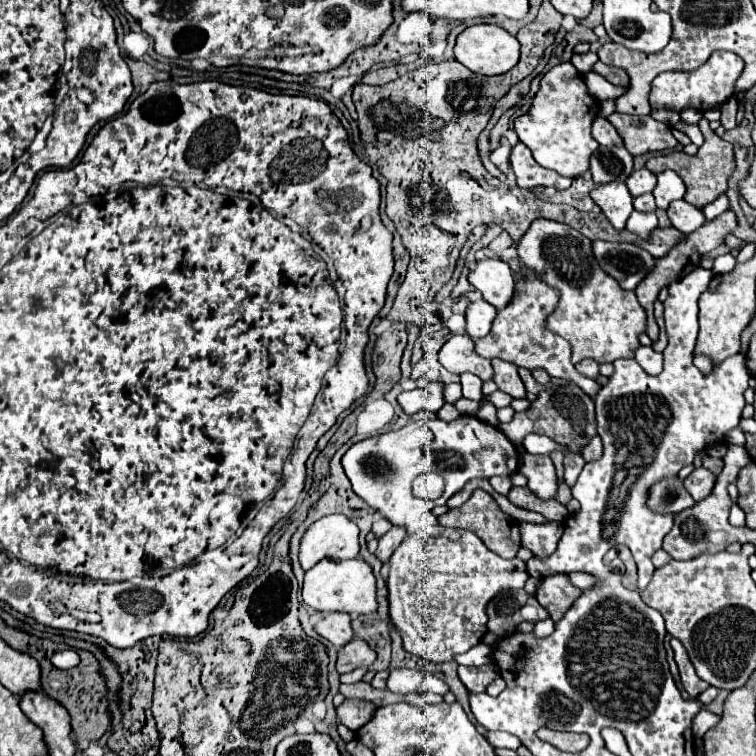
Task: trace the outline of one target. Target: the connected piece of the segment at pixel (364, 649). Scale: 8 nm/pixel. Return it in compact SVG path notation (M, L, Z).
M353 638L337 654L337 672L347 674L355 668L365 668L365 666L373 664L375 658L377 658L377 654L369 648L369 644L365 640Z

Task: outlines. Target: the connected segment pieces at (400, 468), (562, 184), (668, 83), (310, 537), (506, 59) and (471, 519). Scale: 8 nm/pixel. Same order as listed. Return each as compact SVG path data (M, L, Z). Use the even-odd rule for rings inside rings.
M463 414L451 422L443 422L437 418L427 420L425 424L435 434L433 442L425 448L405 452L399 432L387 432L353 444L343 456L343 470L351 480L351 488L355 490L355 494L363 498L363 502L367 502L373 510L377 510L383 518L387 518L393 526L405 524L405 514L411 510L411 484L419 474L439 472L445 478L445 492L435 502L443 506L471 478L509 476L519 466L519 454L515 446L505 438L505 434L495 426L487 426L487 422L479 422L479 418L475 416Z
M523 142L513 146L509 162L511 162L511 168L517 176L519 188L533 190L537 186L553 186L557 190L565 190L571 186L571 178L561 176L555 170L547 170L547 168L539 166L535 162L535 158L531 156L531 150Z
M713 52L703 66L689 72L661 72L653 80L653 90L649 96L651 108L673 108L677 112L683 108L695 108L699 112L719 108L727 102L727 98L733 96L733 86L741 72L743 60L733 52Z
M331 514L307 528L299 546L303 570L313 568L321 558L355 558L359 554L359 528L343 514Z
M475 24L475 26L465 28L457 36L455 60L461 62L471 72L481 74L481 76L503 74L503 72L509 72L519 62L519 42L517 42L515 36L511 36L501 26L495 26L495 24Z
M481 489L475 490L463 506L459 506L455 510L449 510L447 514L439 516L439 524L449 526L449 528L473 530L473 534L477 534L487 548L491 548L495 554L499 554L503 558L515 558L519 548L521 548L519 524L511 516L505 516L505 513L501 512L501 508L497 506L497 502Z

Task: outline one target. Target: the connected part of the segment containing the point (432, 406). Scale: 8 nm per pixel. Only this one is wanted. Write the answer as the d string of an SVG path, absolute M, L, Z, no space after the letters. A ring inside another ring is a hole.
M433 382L425 388L415 388L411 392L401 392L397 398L401 410L409 416L413 416L419 410L431 410L437 412L445 400L443 400L443 384Z

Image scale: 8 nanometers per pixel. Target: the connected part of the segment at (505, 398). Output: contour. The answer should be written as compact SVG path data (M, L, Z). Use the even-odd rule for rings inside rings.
M495 390L493 394L489 394L489 396L485 396L483 400L485 400L485 402L489 402L489 404L493 404L495 408L503 408L503 406L509 406L513 398L511 398L509 394L503 394L501 390Z

